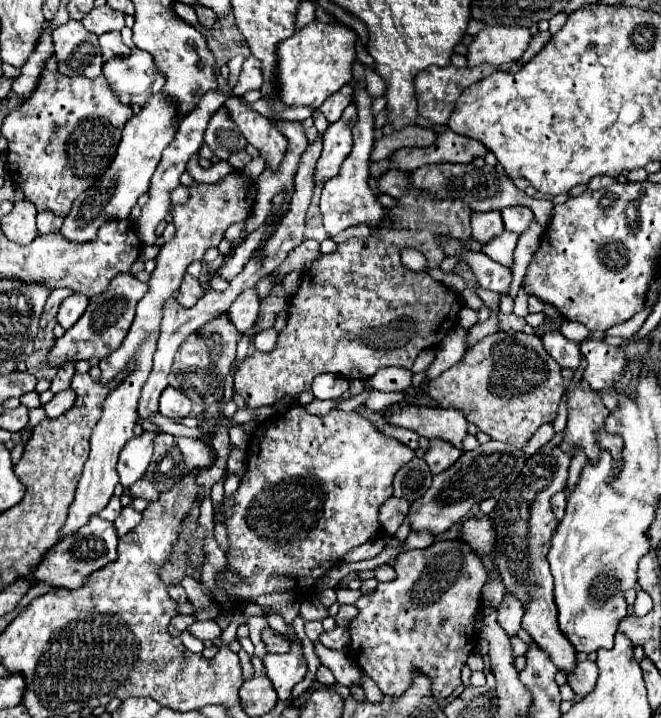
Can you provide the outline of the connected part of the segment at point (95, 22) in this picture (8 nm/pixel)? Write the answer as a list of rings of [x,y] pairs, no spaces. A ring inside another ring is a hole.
[[[100,6],[100,8],[94,8],[90,14],[86,14],[82,24],[88,32],[94,32],[98,36],[104,32],[122,30],[124,28],[124,12],[114,10],[110,6]]]

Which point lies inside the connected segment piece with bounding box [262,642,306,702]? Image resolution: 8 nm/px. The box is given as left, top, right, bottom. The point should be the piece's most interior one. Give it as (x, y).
(284, 670)

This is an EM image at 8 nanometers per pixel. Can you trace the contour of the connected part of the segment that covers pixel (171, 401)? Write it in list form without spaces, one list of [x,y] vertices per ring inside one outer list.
[[[166,388],[160,396],[160,414],[178,422],[182,418],[186,418],[190,414],[192,402],[188,400],[188,396],[176,388]]]

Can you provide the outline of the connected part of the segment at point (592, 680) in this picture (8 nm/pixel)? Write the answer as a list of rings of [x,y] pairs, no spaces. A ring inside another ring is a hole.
[[[590,660],[578,662],[578,666],[572,670],[572,674],[568,674],[568,686],[574,690],[576,700],[584,698],[586,694],[592,692],[594,684],[596,684],[596,664]]]

